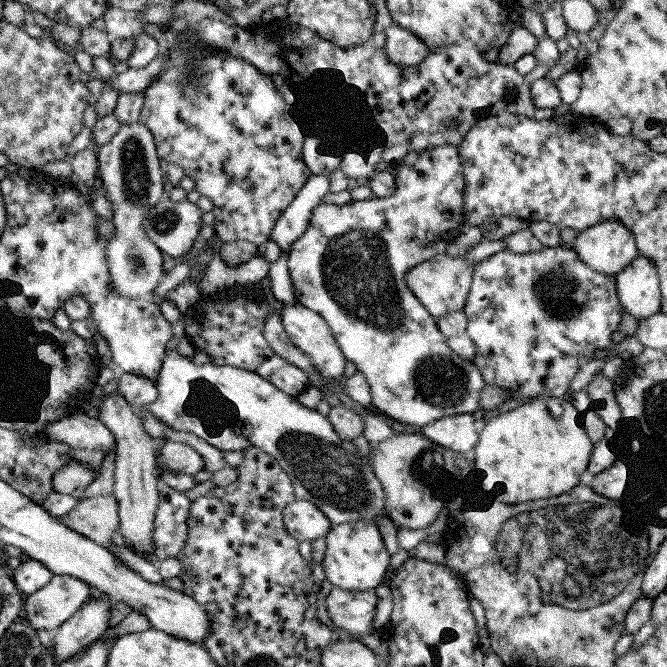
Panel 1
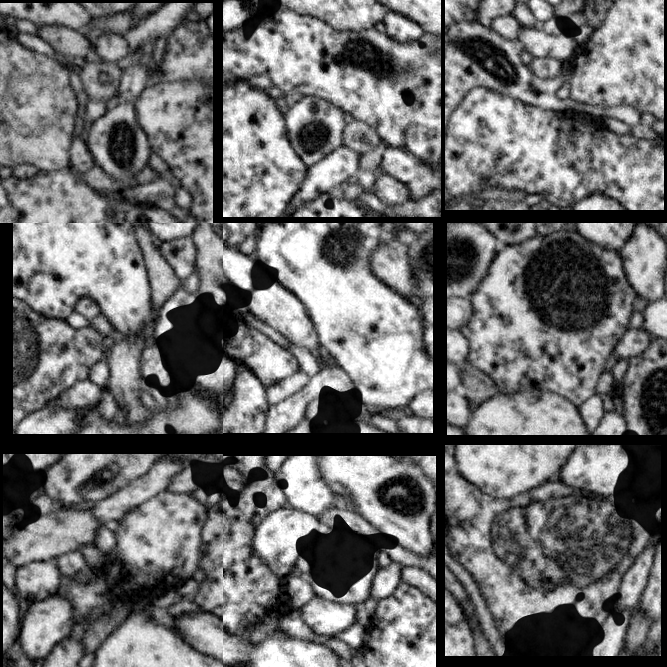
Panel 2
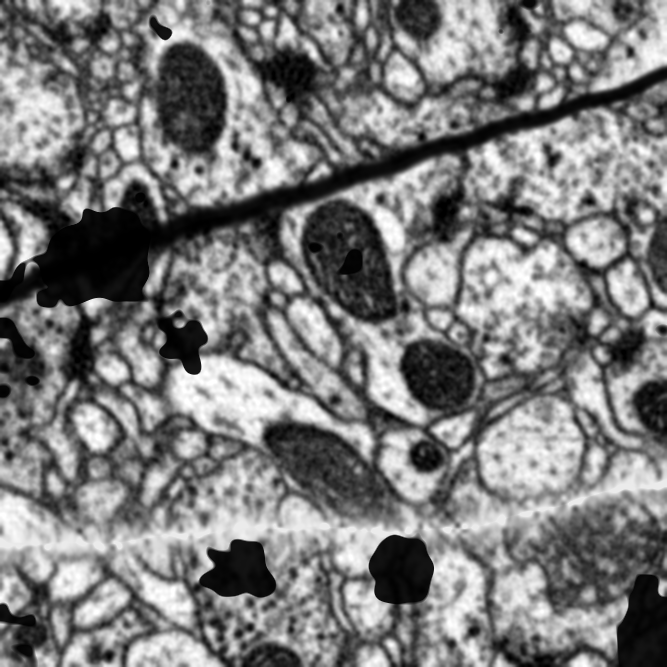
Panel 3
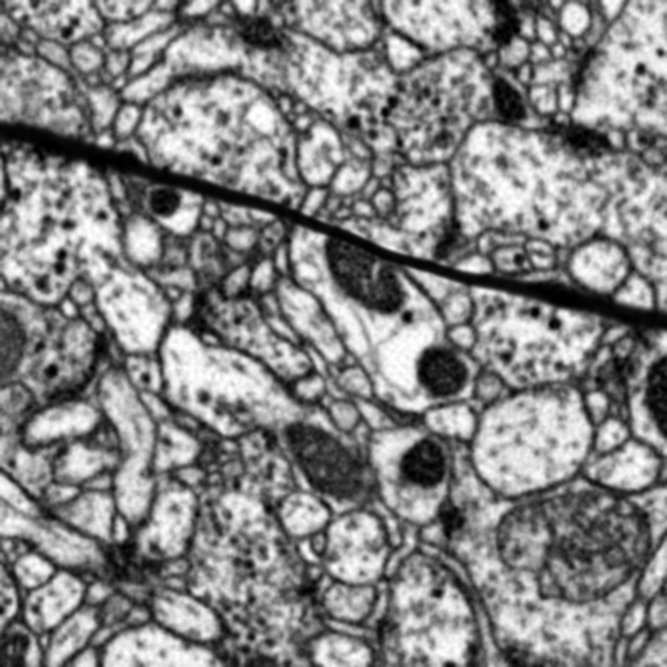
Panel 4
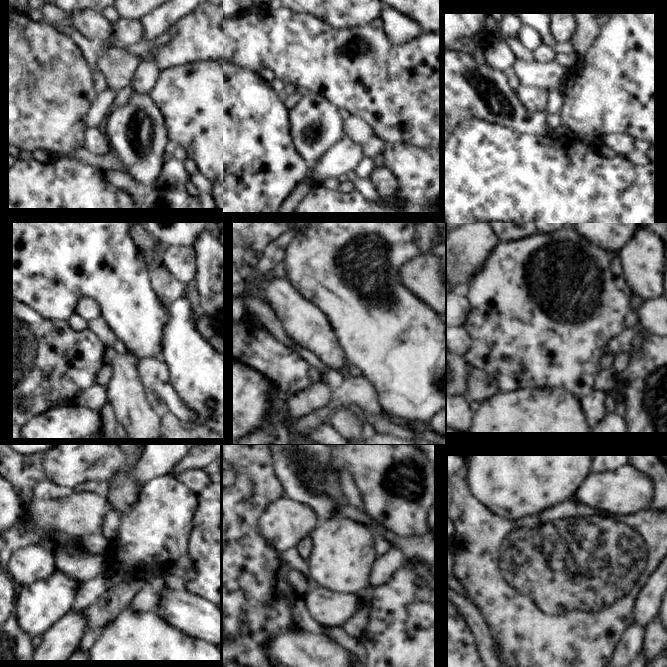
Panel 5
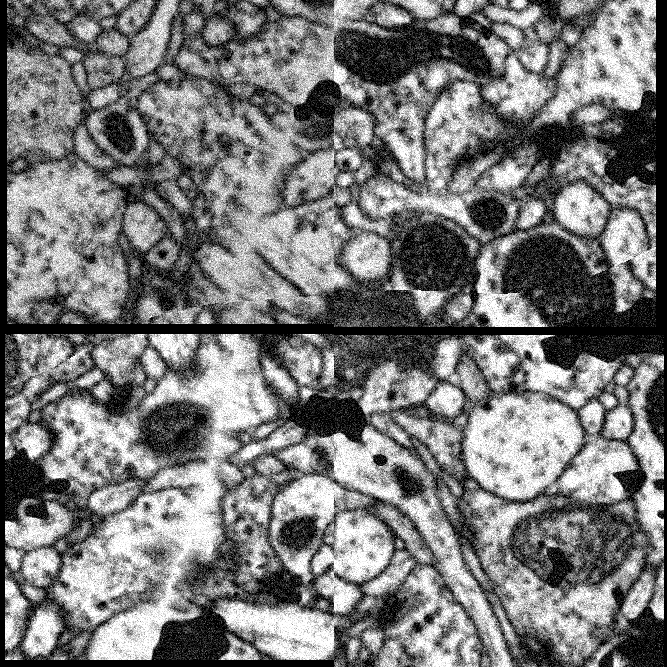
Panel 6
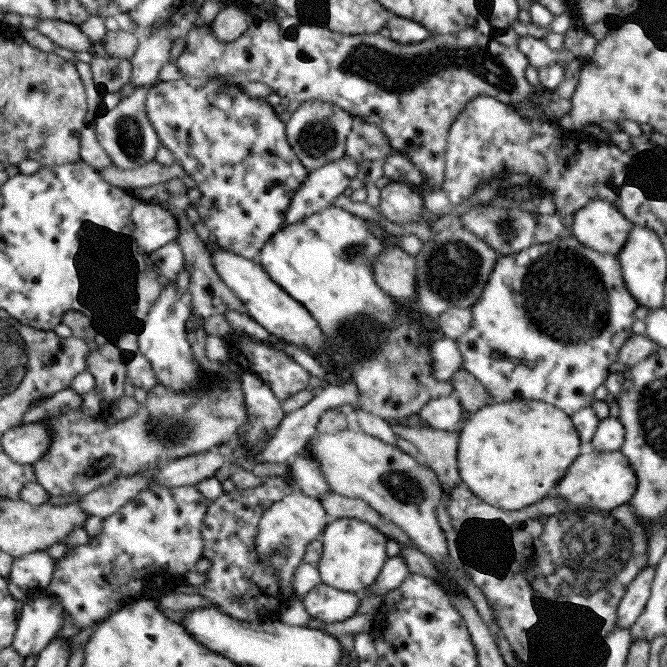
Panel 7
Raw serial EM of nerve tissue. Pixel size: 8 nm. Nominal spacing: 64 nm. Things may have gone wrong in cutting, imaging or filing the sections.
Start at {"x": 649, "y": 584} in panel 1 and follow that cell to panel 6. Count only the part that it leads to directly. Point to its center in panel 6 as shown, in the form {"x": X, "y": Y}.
{"x": 640, "y": 595}

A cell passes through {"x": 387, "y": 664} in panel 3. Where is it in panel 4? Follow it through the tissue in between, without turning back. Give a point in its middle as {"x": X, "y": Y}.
{"x": 348, "y": 658}

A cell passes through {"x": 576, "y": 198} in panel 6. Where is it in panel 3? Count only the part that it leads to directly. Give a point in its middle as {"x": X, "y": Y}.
{"x": 598, "y": 243}

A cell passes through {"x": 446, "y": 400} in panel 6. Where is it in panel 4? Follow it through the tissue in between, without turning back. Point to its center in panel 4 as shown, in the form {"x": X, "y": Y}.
{"x": 457, "y": 422}

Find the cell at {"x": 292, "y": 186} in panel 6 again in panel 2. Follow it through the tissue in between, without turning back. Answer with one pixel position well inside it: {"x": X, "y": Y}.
{"x": 342, "y": 163}

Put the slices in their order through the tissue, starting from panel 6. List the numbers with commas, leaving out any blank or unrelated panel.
6, 7, 2, 5, 4, 1, 3

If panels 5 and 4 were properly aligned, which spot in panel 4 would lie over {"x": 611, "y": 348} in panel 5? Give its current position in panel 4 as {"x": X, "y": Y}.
{"x": 617, "y": 336}

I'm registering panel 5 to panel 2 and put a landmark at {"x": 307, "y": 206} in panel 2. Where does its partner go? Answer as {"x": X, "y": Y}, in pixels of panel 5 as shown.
{"x": 305, "y": 201}

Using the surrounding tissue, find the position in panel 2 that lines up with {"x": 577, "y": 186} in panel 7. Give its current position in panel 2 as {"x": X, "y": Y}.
{"x": 574, "y": 173}

